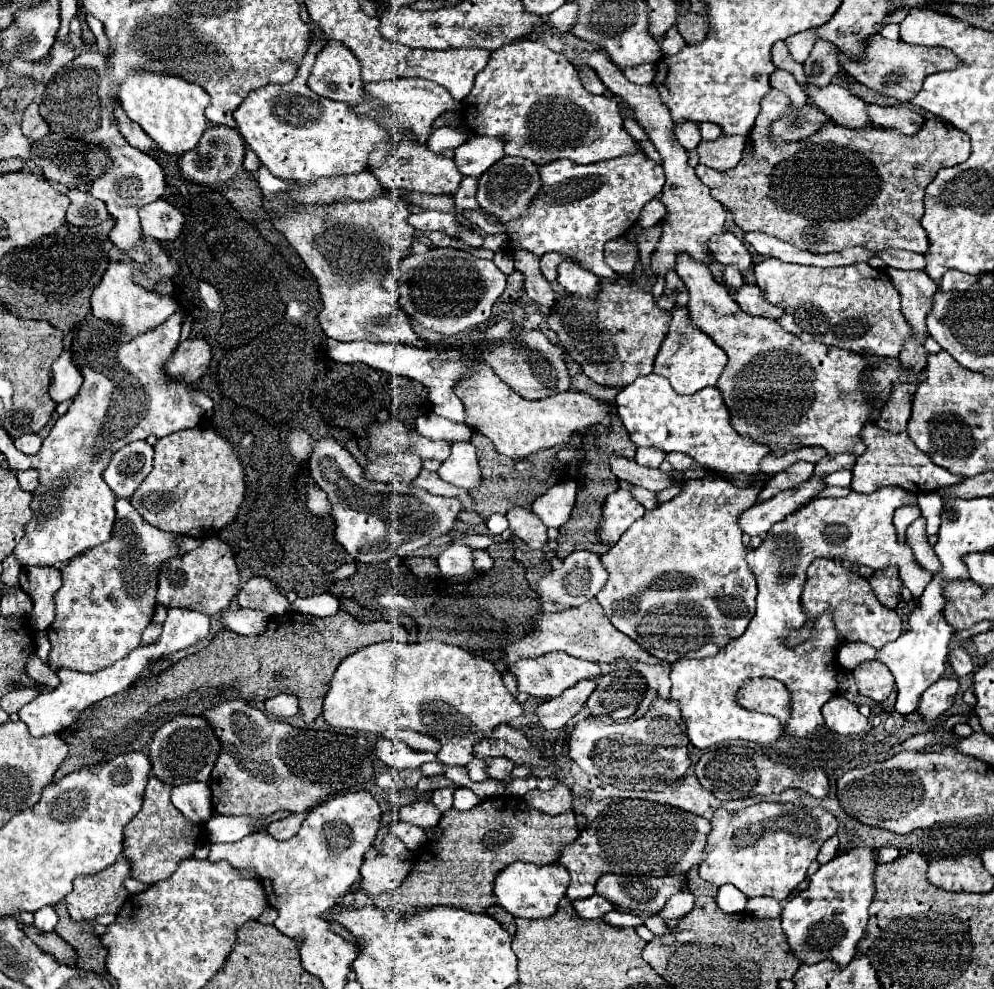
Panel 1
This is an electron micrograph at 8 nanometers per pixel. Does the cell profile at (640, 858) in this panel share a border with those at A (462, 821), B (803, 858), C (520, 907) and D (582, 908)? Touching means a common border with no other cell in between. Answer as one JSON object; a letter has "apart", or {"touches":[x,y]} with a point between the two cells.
{"A":{"touches":[565,845]},"B":{"touches":[705,843]},"C":{"touches":[567,876]},"D":{"touches":[584,898]}}

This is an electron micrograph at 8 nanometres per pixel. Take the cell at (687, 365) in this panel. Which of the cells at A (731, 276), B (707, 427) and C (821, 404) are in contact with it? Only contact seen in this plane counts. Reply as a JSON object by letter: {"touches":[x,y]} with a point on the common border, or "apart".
{"A":"apart","B":{"touches":[676,391]},"C":{"touches":[712,341]}}

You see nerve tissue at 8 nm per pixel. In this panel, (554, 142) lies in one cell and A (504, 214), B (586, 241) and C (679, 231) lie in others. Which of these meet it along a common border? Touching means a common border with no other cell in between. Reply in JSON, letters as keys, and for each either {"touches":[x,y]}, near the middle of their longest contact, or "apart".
{"A":{"touches":[522,157]},"B":{"touches":[589,163]},"C":{"touches":[569,61]}}

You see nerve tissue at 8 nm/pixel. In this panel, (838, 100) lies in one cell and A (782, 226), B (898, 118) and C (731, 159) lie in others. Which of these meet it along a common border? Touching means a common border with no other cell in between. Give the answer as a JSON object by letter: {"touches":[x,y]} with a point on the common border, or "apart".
{"A":{"touches":[849,127]},"B":{"touches":[866,114]},"C":"apart"}

